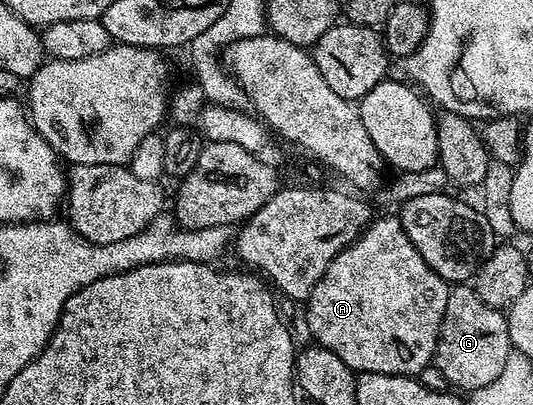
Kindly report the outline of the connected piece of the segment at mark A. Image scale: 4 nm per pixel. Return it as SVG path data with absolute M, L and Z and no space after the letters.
M395 215L384 216L381 220L376 218L369 223L368 227L361 232L360 237L350 247L342 249L333 258L330 266L326 266L324 277L308 293L308 299L306 301L306 307L308 307L308 328L312 331L313 338L316 339L313 341L319 347L338 354L338 358L342 358L342 362L346 362L346 366L350 366L352 371L357 374L361 372L373 372L374 374L394 374L395 376L415 377L424 367L433 363L438 334L442 326L442 318L446 314L446 298L448 297L449 287L449 281L442 279L434 270L430 270L430 266L426 266L422 254L418 254L414 242L410 242L410 238L402 230L399 219Z

